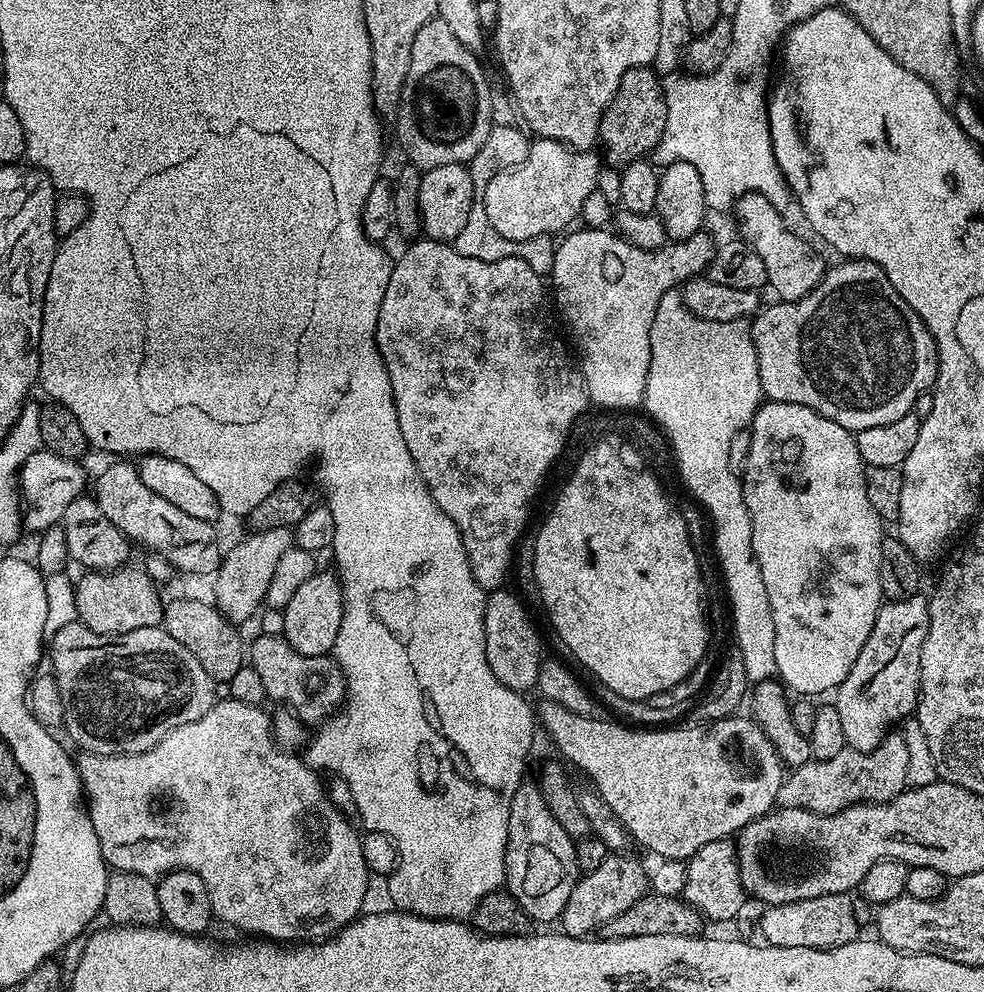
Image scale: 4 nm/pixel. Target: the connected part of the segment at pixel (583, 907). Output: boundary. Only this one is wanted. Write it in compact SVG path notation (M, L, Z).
M610 854L598 870L583 873L577 879L574 890L566 893L564 909L558 924L562 926L563 935L591 937L599 933L600 927L610 918L618 918L622 910L630 910L638 898L642 898L650 888L650 876L644 868L629 854Z

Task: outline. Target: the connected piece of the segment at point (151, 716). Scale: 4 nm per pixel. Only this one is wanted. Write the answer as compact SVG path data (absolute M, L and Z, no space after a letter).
M74 622L70 626L62 626L62 630L51 633L50 656L51 652L50 671L58 682L58 690L62 690L62 706L66 706L63 731L68 732L69 738L84 752L93 752L103 756L129 756L135 752L145 752L148 748L154 747L166 734L170 734L170 730L178 726L186 726L186 722L198 722L198 718L206 715L217 701L214 696L214 681L210 678L210 674L206 674L198 658L194 658L194 654L190 654L190 650L186 650L182 642L174 642L174 638L170 638L170 634L162 626L107 636L106 634L94 634L94 630L90 630L85 624Z

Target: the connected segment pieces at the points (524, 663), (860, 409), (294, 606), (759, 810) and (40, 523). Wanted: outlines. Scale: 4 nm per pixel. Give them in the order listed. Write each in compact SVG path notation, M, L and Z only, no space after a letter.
M489 591L484 601L486 662L490 662L490 670L494 670L494 678L498 678L502 686L510 686L510 690L524 694L527 688L535 689L538 682L538 670L542 663L540 636L532 621L533 613L524 600L515 591L508 591Z
M845 259L840 263L844 264L836 264L833 268L831 265L825 271L822 282L818 282L818 286L814 286L814 290L810 290L806 294L806 298L775 302L776 304L770 305L769 308L761 307L751 321L752 341L756 347L756 357L758 358L760 391L768 400L806 406L810 410L822 414L822 418L830 418L830 422L838 422L838 426L855 434L862 430L870 430L870 426L886 426L890 422L898 422L898 418L902 418L907 412L915 409L916 399L924 392L929 391L936 382L936 339L930 334L930 330L922 322L920 315L914 310L910 310L910 306L904 301L902 294L898 294L898 290L894 290L894 286L890 286L886 274L874 262Z
M317 570L313 576L290 598L283 608L284 640L303 656L328 656L338 638L338 626L342 626L344 613L344 590L335 571Z
M541 699L539 703L539 727L548 731L549 738L561 752L559 755L573 769L576 767L592 779L591 787L620 819L629 837L649 848L656 858L687 861L689 856L702 850L706 842L735 837L751 820L777 807L776 799L786 775L786 765L774 750L770 738L766 738L755 720L747 715L737 714L726 720L696 726L700 728L643 732L640 728L623 728L612 720L596 720L595 715L574 714L574 710L558 706L558 702Z
M41 450L26 458L20 468L18 487L22 501L22 524L33 534L45 532L47 528L55 528L63 521L66 506L74 502L74 498L85 495L83 463L67 460L58 454Z

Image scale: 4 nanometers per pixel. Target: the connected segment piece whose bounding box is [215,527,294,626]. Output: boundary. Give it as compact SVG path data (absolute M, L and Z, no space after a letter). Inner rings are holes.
M279 527L251 533L249 537L225 551L215 575L215 605L233 624L252 619L261 609L266 590L269 589L271 575L286 550L294 546L293 529Z

